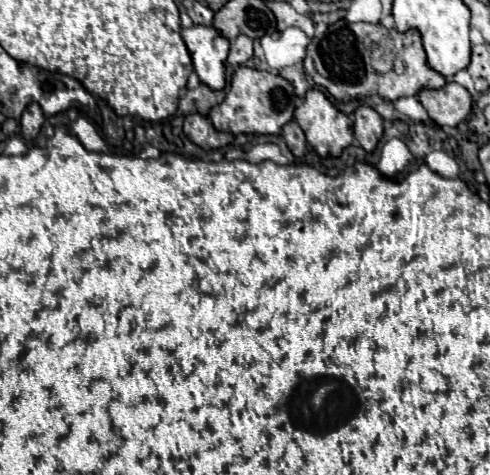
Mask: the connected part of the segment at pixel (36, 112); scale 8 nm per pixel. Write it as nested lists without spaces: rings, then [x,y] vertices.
[[[32,102],[32,104],[24,110],[24,114],[22,114],[22,118],[20,118],[20,130],[22,130],[24,140],[36,138],[38,132],[40,132],[42,122],[44,122],[42,110],[40,110],[40,106],[38,106],[36,102]]]

